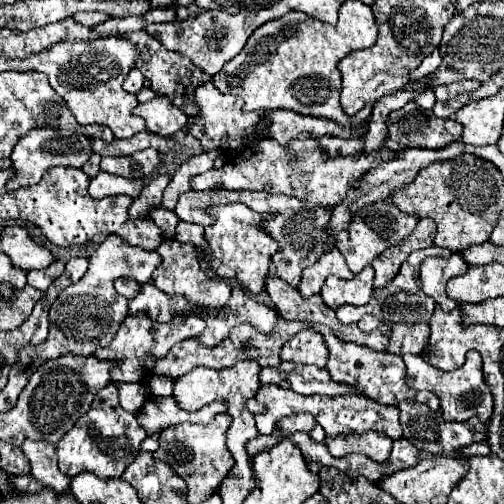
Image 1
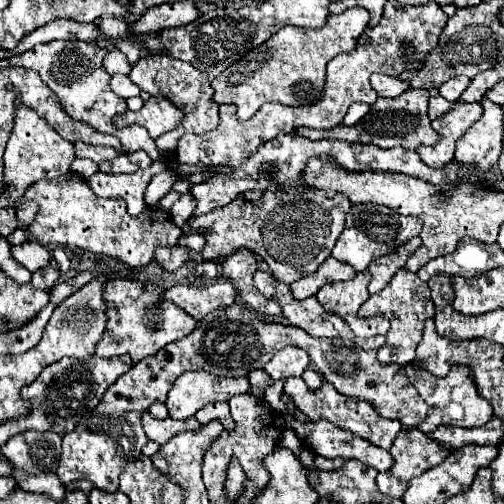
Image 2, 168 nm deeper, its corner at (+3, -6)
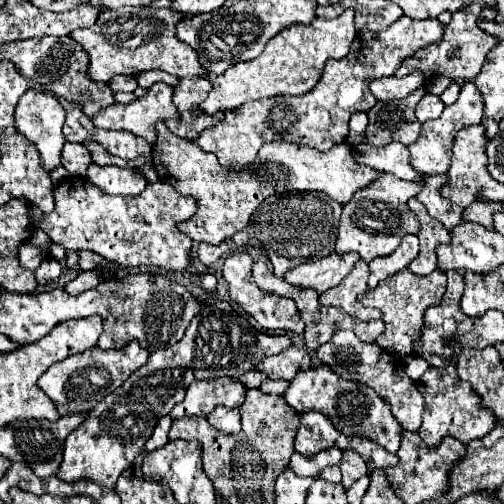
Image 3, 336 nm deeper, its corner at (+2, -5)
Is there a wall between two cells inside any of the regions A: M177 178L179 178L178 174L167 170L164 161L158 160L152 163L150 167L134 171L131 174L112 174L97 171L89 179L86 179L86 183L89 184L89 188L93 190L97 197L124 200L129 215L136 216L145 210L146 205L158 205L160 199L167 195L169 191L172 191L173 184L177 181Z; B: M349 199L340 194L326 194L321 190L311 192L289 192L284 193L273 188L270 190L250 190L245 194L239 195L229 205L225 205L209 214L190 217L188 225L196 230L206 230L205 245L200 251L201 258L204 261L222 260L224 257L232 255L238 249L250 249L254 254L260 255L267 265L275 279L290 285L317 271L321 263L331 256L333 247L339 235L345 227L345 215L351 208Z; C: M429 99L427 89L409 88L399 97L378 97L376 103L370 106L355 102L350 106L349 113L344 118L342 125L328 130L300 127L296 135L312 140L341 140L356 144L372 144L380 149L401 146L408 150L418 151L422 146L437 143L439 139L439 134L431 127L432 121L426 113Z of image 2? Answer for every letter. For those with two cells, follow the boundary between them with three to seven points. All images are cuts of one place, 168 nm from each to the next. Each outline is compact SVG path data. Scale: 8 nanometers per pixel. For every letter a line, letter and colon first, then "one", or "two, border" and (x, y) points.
A: two, border (166, 170), (158, 172), (148, 182), (143, 194), (146, 204)
B: one
C: two, border (370, 106), (370, 109), (355, 124), (350, 126), (342, 124)

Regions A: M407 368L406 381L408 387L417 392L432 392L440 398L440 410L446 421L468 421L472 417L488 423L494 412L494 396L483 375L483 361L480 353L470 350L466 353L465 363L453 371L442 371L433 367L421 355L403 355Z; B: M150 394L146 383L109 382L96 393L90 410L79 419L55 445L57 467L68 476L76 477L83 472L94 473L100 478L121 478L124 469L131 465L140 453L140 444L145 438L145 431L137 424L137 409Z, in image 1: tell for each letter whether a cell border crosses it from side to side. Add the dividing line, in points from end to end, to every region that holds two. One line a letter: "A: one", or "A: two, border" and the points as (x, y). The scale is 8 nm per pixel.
A: one
B: two, border (113, 382), (112, 384), (117, 390), (119, 404), (134, 414)

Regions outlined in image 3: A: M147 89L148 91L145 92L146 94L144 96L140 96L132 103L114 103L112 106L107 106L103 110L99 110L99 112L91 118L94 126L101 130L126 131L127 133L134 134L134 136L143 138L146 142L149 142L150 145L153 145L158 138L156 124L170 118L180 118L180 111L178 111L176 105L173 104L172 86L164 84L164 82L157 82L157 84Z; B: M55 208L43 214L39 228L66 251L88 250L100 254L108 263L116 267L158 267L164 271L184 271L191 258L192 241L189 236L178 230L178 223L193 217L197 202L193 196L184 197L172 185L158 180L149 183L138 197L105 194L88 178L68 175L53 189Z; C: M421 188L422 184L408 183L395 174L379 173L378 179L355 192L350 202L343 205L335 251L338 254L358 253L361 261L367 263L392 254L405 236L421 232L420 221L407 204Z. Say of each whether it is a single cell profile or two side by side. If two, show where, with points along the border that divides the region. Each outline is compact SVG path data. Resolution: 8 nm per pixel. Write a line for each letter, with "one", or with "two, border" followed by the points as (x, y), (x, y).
A: one
B: one
C: one

